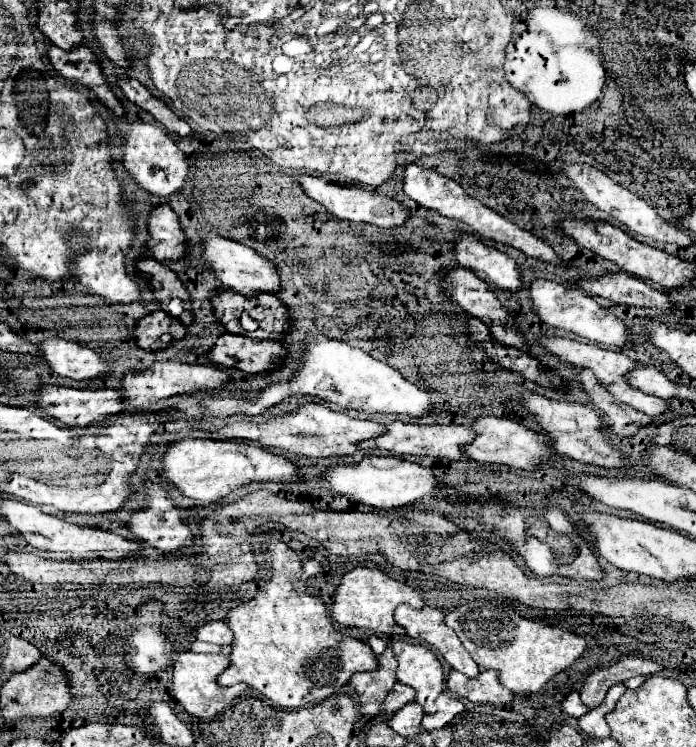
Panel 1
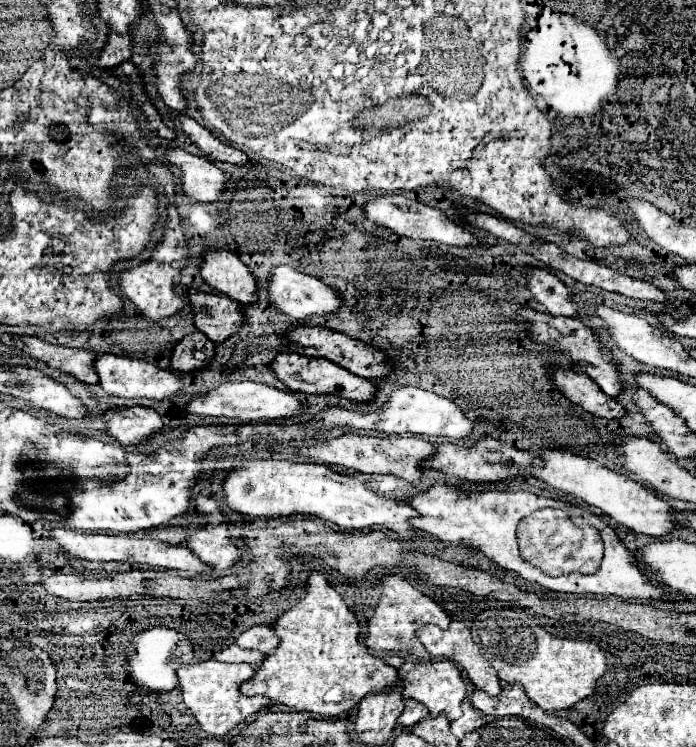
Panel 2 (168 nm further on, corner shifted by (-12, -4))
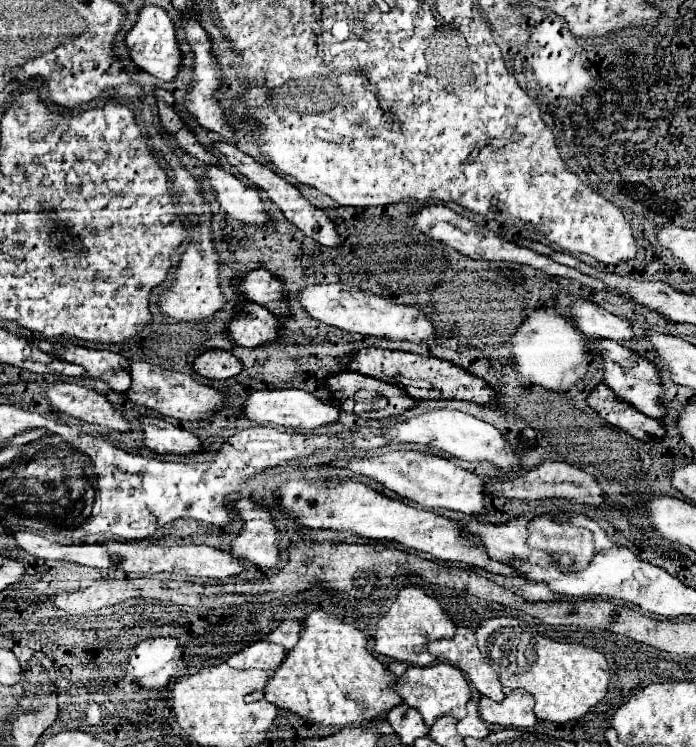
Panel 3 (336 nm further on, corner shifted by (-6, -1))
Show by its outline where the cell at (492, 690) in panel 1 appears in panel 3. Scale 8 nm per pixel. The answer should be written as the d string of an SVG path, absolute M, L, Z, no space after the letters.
M524 690L510 692L502 702L494 702L486 696L480 700L480 714L488 724L530 728L538 722L534 716L534 698Z

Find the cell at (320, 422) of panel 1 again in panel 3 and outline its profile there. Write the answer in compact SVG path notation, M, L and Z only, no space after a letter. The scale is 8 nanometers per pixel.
M400 450L400 452L388 452L378 458L362 458L362 460L336 460L332 466L352 470L356 474L364 474L392 492L396 492L402 498L408 498L424 508L448 508L462 512L466 516L478 516L486 512L484 502L484 488L486 482L468 470L458 468L452 460L444 460L438 456L414 452L414 450Z

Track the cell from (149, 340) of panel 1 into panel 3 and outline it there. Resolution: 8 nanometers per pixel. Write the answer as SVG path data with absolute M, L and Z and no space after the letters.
M208 350L194 362L194 372L208 380L228 380L238 376L244 364L228 350Z

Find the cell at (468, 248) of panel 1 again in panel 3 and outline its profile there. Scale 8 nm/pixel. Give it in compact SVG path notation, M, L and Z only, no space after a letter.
M560 294L556 298L560 314L568 314L586 338L606 338L614 342L636 340L630 320L606 312L602 306L586 300Z

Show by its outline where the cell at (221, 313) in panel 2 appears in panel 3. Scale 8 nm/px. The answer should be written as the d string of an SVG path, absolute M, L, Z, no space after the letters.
M252 304L250 312L240 314L230 322L228 338L240 346L256 348L276 342L280 338L280 328L282 322L268 308Z

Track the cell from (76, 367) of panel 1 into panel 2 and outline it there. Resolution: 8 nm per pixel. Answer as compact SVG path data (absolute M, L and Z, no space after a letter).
M98 355L94 359L94 369L98 373L98 385L108 393L108 395L118 395L118 397L146 397L146 399L156 399L156 401L170 401L180 393L180 381L176 375L170 371L164 371L152 363L140 361L140 359L130 359L130 357L118 357L118 355Z

